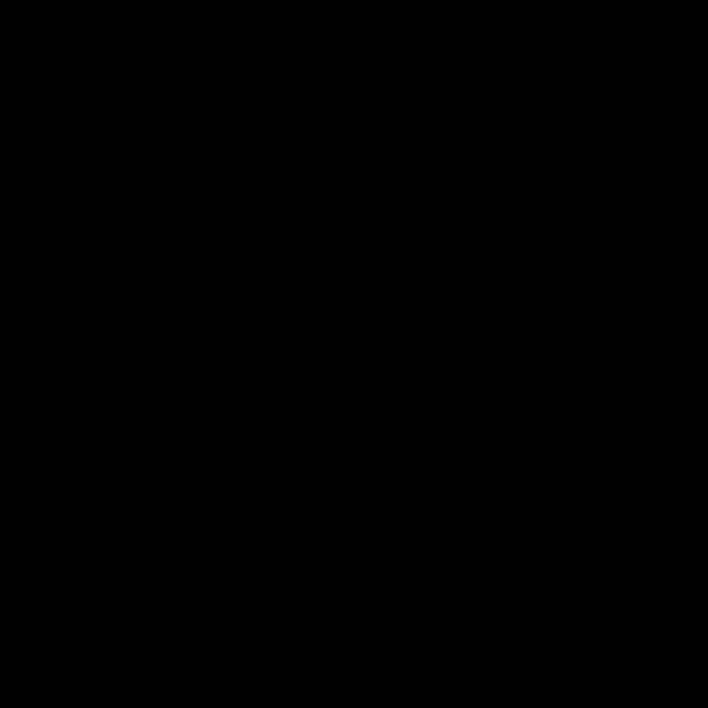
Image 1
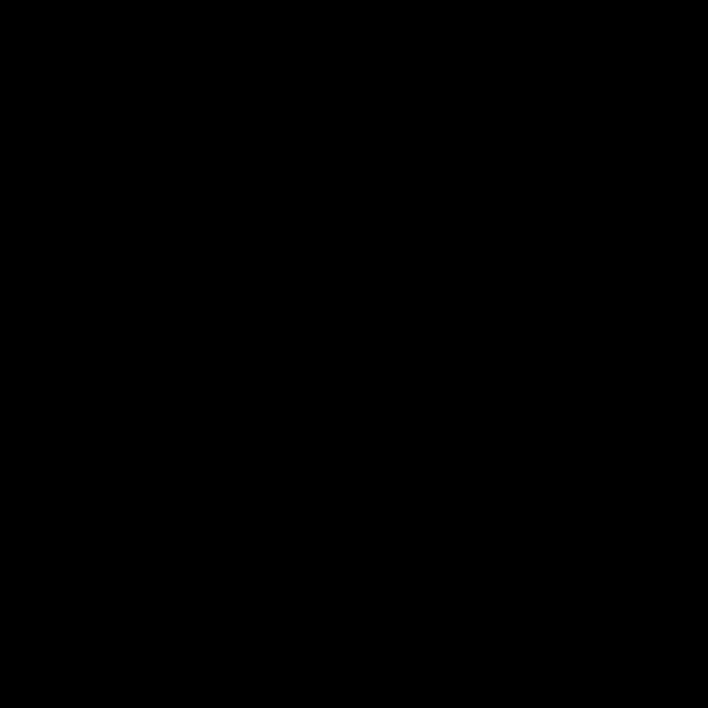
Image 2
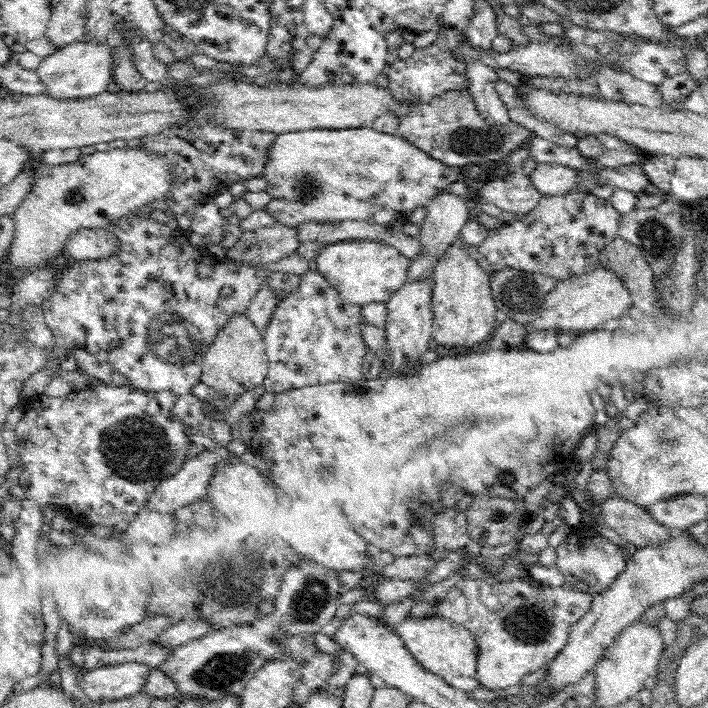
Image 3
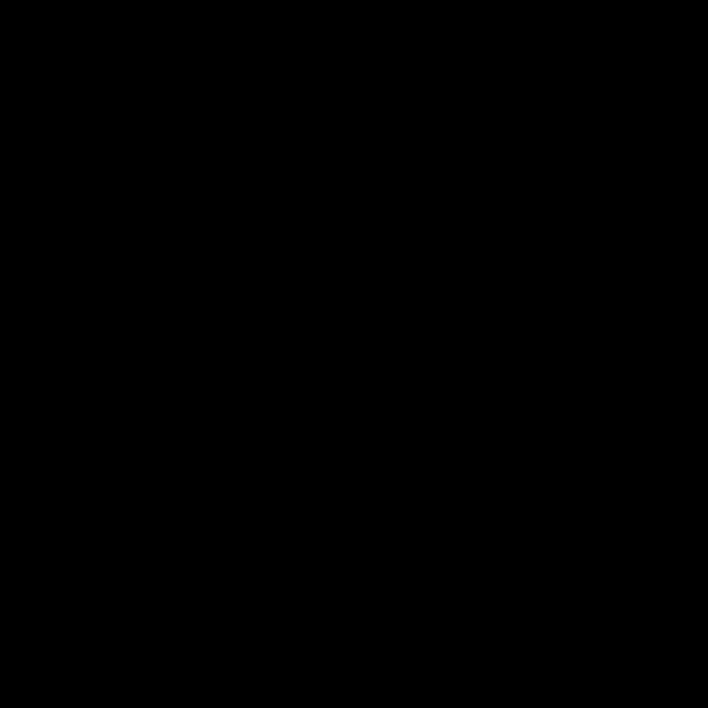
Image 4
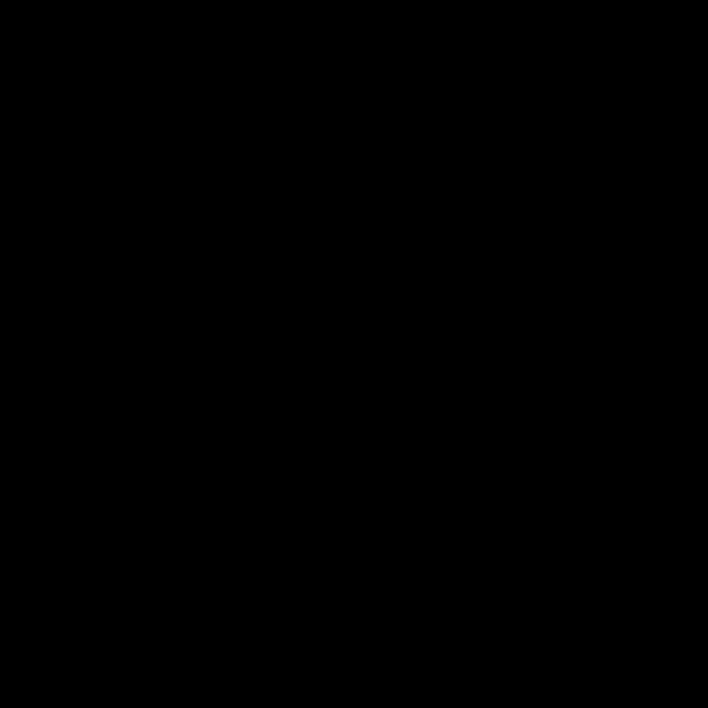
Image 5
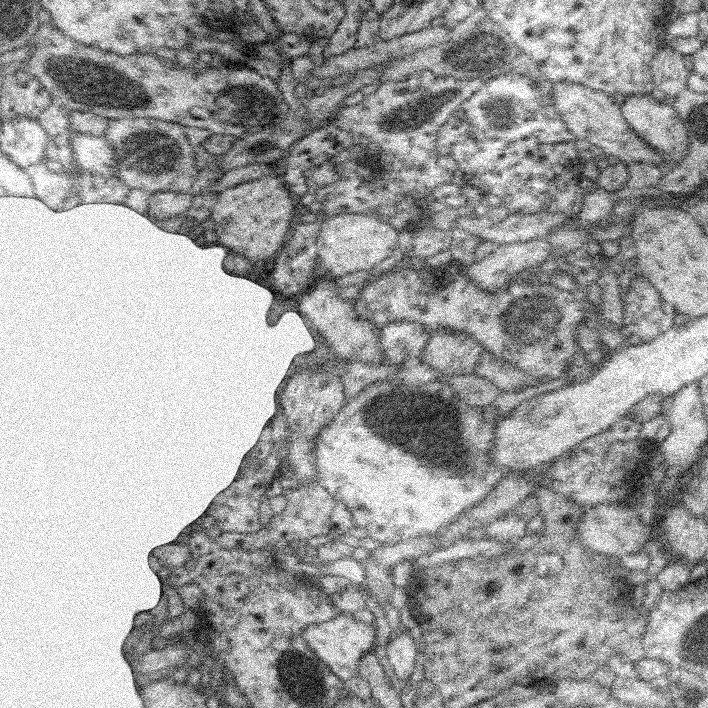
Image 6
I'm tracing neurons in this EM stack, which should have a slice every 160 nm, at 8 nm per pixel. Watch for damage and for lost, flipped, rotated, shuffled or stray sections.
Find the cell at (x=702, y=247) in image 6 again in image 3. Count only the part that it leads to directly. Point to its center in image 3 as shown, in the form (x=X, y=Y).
(x=99, y=189)

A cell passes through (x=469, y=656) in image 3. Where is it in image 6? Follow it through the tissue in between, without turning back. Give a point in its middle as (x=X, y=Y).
(x=339, y=646)

